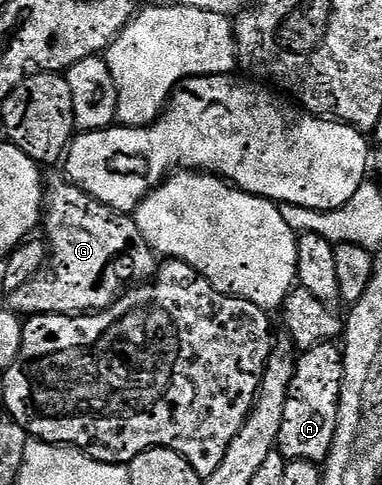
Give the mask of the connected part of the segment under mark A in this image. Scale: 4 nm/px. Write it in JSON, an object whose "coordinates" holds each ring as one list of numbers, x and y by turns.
{"coordinates":[[319,343,304,352,297,361,291,398,285,407,278,452,290,462,309,461,320,464,331,454,339,429,340,397,343,395,343,351,336,344]]}

